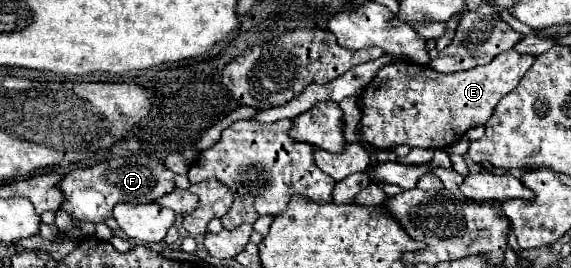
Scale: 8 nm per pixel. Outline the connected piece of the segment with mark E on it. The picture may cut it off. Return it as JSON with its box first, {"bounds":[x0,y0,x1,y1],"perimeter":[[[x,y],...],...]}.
{"bounds":[358,50,534,148],"perimeter":[[[514,50],[498,54],[490,64],[484,64],[480,68],[462,70],[462,72],[436,72],[430,66],[412,64],[412,62],[390,62],[382,66],[370,84],[364,86],[362,94],[358,96],[358,104],[362,110],[360,120],[360,134],[368,144],[374,148],[394,148],[398,144],[408,144],[410,148],[448,148],[454,142],[458,142],[468,128],[486,124],[492,116],[494,106],[498,100],[516,88],[524,72],[532,66],[534,56],[530,54],[518,54]]]}

